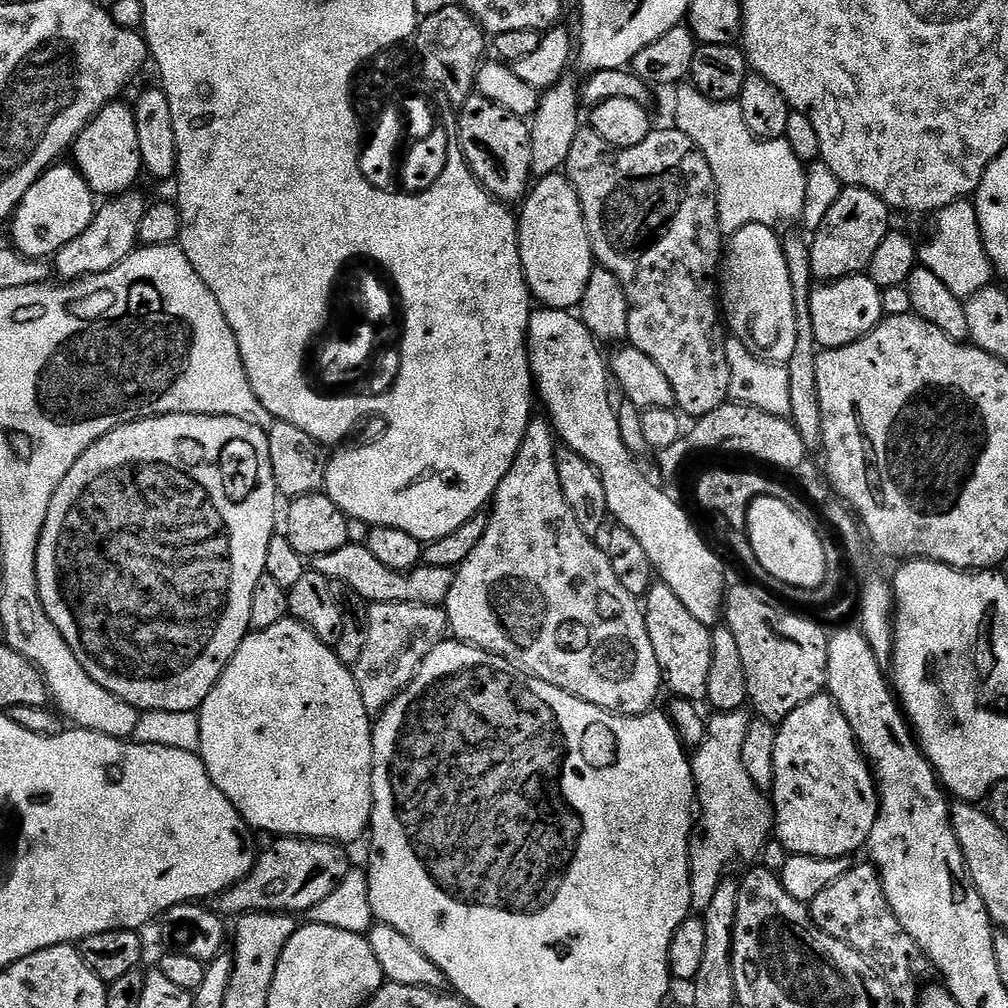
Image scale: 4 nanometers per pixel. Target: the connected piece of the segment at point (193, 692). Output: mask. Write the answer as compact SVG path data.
M202 414L147 416L144 420L135 420L129 424L118 426L102 438L98 438L98 442L91 444L80 455L78 462L74 462L74 466L70 466L70 474L66 474L66 478L62 478L62 486L58 486L58 490L50 502L50 510L46 514L46 526L42 530L38 542L38 594L42 598L42 606L46 610L50 622L54 622L54 626L58 626L58 634L62 634L62 638L66 638L66 646L70 646L70 650L74 650L78 662L82 662L82 670L86 670L86 674L90 674L90 678L94 678L94 682L98 682L98 686L110 690L110 694L114 694L122 702L140 709L141 712L153 712L154 710L196 712L200 704L210 694L210 690L214 690L218 678L226 670L230 658L234 658L238 646L242 646L242 642L248 637L250 631L250 594L254 594L254 586L258 586L258 578L262 578L266 574L264 570L266 550L270 550L270 542L278 532L278 528L276 528L276 500L278 501L278 493L274 482L274 470L270 466L268 433L265 429L259 428L257 424L251 424L242 418L203 416Z

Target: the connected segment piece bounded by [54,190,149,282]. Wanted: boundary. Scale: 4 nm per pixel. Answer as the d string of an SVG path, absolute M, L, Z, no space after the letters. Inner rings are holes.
M129 190L121 194L105 199L103 203L97 207L96 217L90 222L90 226L86 226L86 230L82 234L78 234L78 238L74 238L74 242L70 242L61 252L56 253L54 257L54 272L61 281L71 282L80 280L84 276L93 276L94 274L102 274L106 270L110 270L114 266L118 266L130 253L136 251L140 244L138 238L138 228L142 226L142 214L146 214L149 201L144 200L144 196L140 190Z

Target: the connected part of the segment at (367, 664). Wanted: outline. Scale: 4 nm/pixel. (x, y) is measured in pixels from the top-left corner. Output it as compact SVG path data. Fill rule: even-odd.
M371 603L366 610L366 623L367 644L352 669L368 712L379 714L415 678L422 662L445 637L447 616L439 605Z

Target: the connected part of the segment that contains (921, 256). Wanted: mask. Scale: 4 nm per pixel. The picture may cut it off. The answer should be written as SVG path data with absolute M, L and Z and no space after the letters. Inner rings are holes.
M961 198L954 201L950 206L941 208L935 213L932 224L932 233L928 236L925 244L921 243L918 248L918 260L923 268L931 270L941 282L946 282L946 287L955 296L967 298L978 294L978 290L989 287L994 280L992 259L986 254L984 243L980 237L980 223L976 217L976 205L971 199Z

